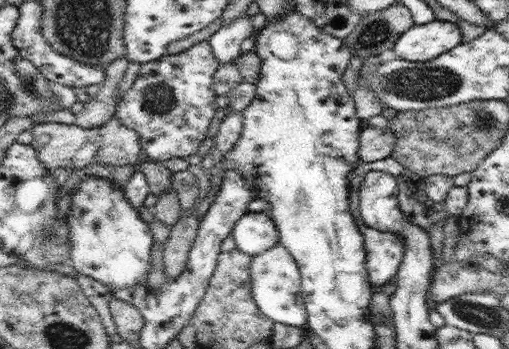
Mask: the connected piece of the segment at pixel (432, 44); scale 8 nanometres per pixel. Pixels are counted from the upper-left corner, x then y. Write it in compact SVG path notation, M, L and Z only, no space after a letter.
M434 20L428 24L412 26L394 45L397 59L413 62L435 60L462 41L456 23Z

